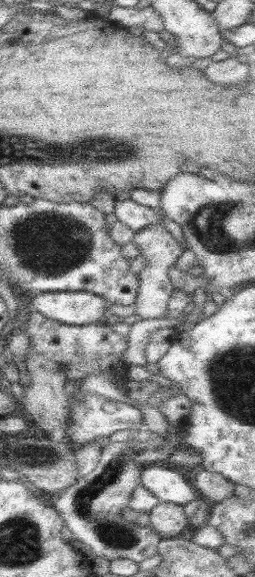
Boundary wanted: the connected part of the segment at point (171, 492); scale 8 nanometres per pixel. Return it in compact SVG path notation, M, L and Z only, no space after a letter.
M145 464L139 477L139 485L147 489L158 502L182 506L199 497L197 491L171 466L165 468Z

